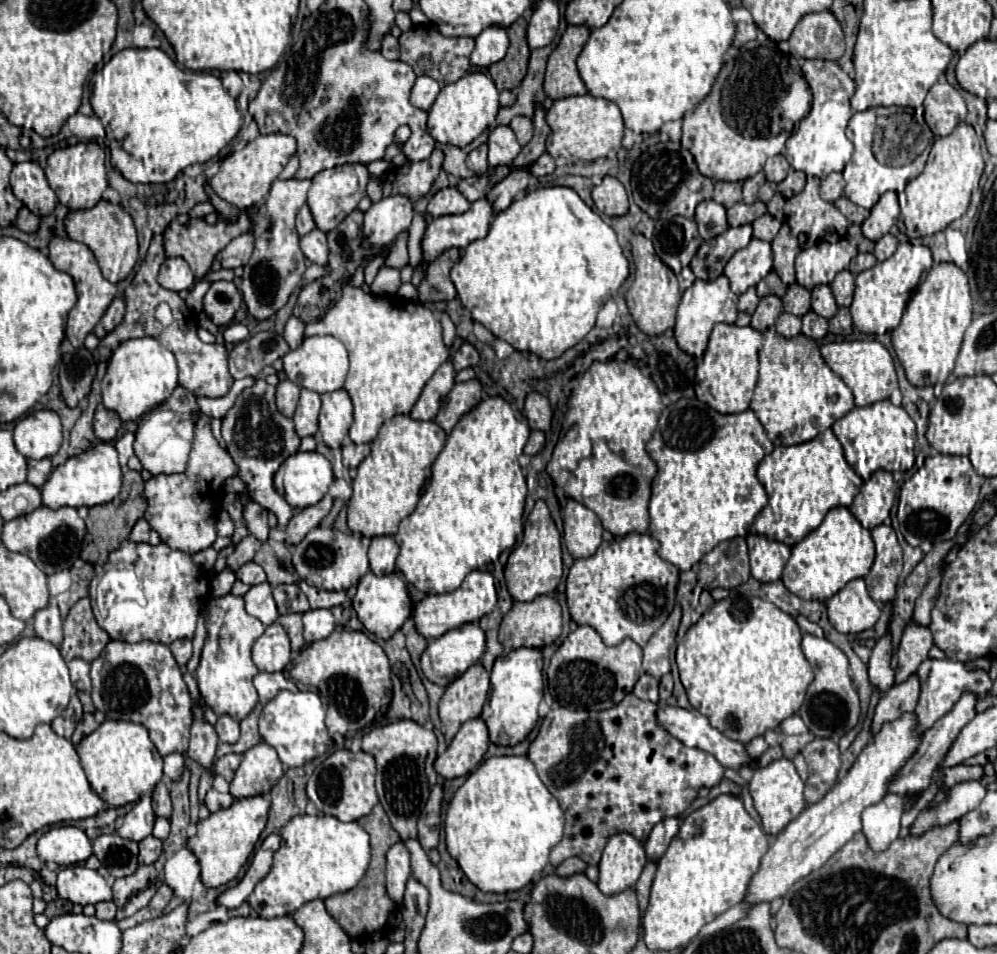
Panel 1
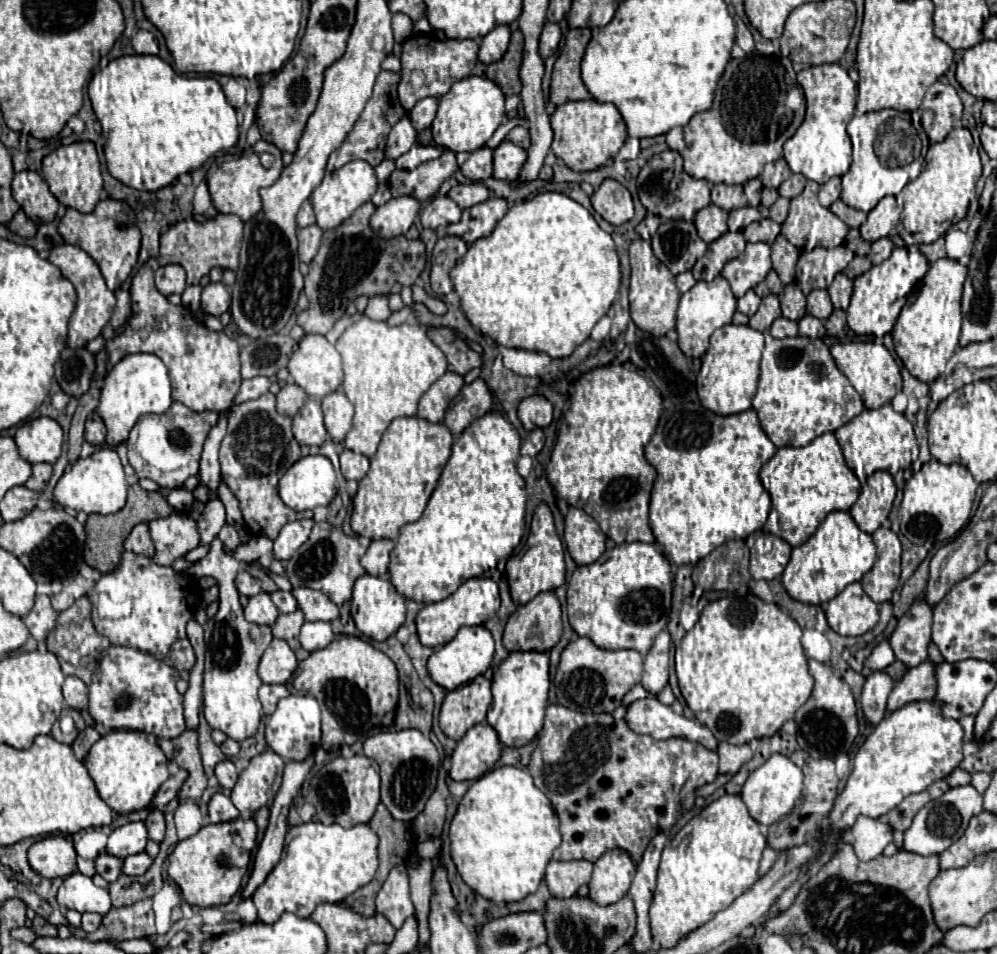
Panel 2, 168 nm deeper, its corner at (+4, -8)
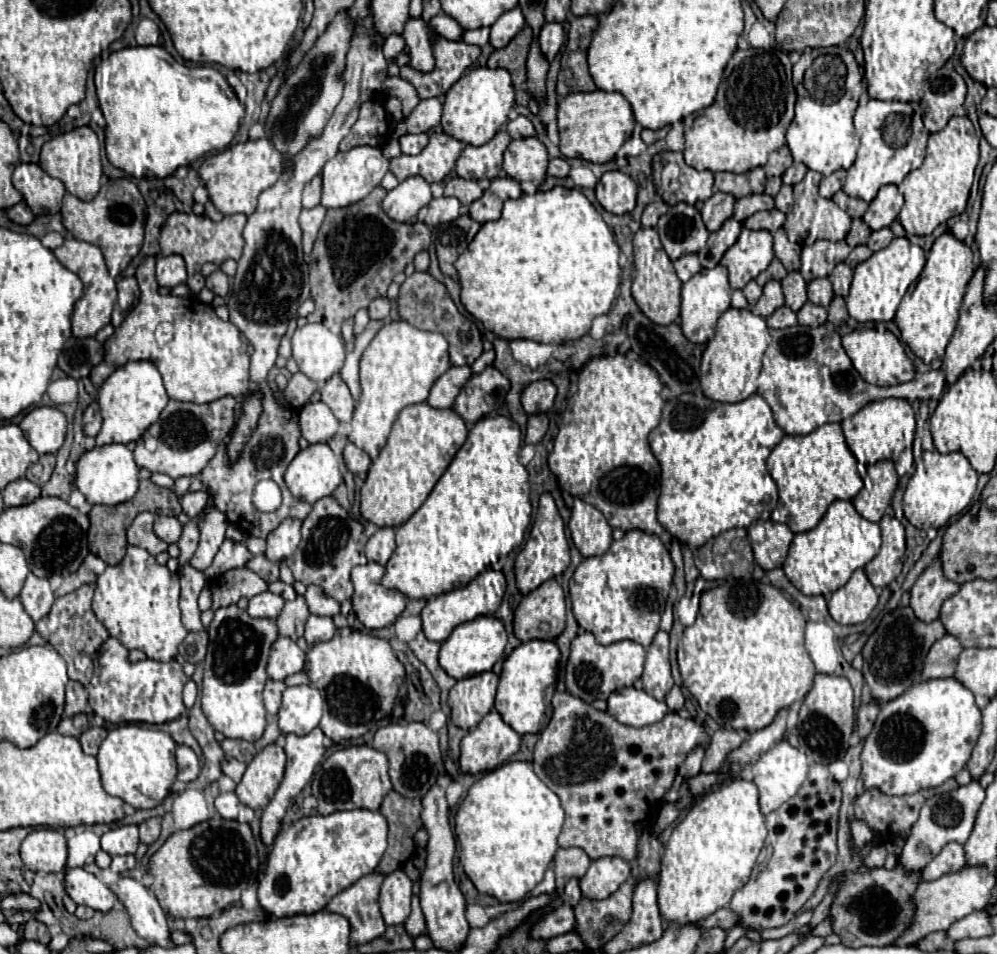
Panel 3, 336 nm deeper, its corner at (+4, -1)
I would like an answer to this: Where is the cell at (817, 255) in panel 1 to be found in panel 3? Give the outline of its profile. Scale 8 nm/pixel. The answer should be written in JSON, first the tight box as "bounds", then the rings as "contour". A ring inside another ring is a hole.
{"bounds":[802,241,850,281],"contour":[[[816,241],[810,247],[804,247],[802,253],[802,275],[806,281],[812,281],[816,277],[828,277],[832,269],[846,261],[850,247],[846,241]]]}

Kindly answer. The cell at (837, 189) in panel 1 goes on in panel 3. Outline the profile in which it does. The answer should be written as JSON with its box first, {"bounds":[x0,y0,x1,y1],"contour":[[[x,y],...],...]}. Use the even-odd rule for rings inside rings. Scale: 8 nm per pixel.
{"bounds":[820,169,846,197],"contour":[[[840,169],[840,171],[836,171],[836,173],[828,175],[828,177],[824,177],[822,183],[820,183],[820,195],[822,197],[832,197],[836,191],[842,189],[844,181],[846,181],[846,171],[844,169]]]}

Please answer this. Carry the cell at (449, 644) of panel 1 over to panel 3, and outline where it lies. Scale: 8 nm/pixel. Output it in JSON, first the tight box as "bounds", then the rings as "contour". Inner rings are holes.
{"bounds":[440,615,508,679],"contour":[[[492,615],[476,617],[474,621],[458,625],[452,631],[452,635],[442,643],[440,665],[454,679],[464,679],[464,677],[484,673],[484,671],[490,671],[494,667],[494,663],[504,655],[506,643],[508,643],[508,633],[500,619],[496,619]]]}

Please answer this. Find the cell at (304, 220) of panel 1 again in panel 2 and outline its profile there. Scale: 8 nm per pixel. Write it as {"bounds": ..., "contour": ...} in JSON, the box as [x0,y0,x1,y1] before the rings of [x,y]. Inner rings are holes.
{"bounds":[298,200,316,228],"contour":[[[306,200],[306,202],[302,204],[300,212],[298,212],[298,228],[306,228],[306,226],[310,226],[310,224],[314,224],[314,222],[316,222],[316,218],[314,218],[312,206],[310,206],[310,202]]]}

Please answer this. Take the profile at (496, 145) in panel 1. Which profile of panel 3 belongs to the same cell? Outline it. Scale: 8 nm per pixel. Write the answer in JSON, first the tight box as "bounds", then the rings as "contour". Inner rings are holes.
{"bounds":[504,137,548,187],"contour":[[[538,137],[512,141],[504,153],[504,171],[516,181],[532,181],[540,187],[546,179],[548,151]]]}

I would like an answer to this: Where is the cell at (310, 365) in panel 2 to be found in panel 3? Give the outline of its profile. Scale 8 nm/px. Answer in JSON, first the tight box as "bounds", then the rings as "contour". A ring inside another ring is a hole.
{"bounds":[292,323,346,383],"contour":[[[308,323],[292,337],[292,357],[306,377],[322,383],[342,369],[346,351],[342,339],[322,323]]]}

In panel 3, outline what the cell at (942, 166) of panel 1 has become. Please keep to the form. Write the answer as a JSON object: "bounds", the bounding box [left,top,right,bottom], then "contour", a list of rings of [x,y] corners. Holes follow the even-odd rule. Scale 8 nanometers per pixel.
{"bounds":[898,117,980,235],"contour":[[[952,117],[942,131],[930,135],[928,155],[922,167],[910,171],[900,185],[905,203],[898,219],[907,234],[930,235],[940,223],[946,223],[966,209],[974,169],[979,161],[979,145],[980,138],[968,117]]]}

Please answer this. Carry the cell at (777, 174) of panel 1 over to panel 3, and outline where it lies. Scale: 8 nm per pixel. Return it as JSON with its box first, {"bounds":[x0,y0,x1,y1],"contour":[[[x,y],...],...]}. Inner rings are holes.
{"bounds":[764,145,792,177],"contour":[[[784,145],[770,155],[764,169],[766,169],[766,175],[772,177],[772,175],[782,175],[790,165],[792,165],[792,155],[790,155],[790,149]]]}

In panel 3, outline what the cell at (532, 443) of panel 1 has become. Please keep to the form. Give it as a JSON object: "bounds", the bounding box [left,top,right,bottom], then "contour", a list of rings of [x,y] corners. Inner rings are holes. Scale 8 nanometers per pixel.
{"bounds":[526,413,548,443],"contour":[[[536,413],[536,415],[530,415],[528,417],[528,433],[526,433],[526,443],[540,443],[544,433],[548,429],[548,417],[546,413]]]}

